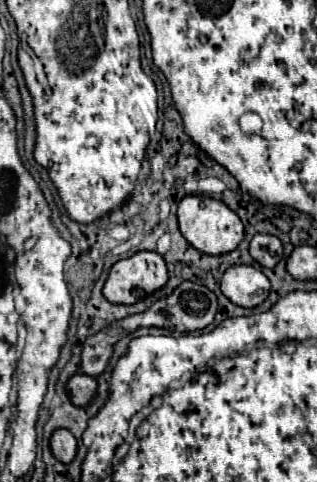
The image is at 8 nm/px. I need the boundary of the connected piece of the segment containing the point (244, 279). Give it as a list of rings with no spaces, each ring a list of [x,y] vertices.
[[[247,264],[231,266],[221,278],[221,292],[235,304],[253,308],[261,304],[271,290],[271,282],[267,276]]]

